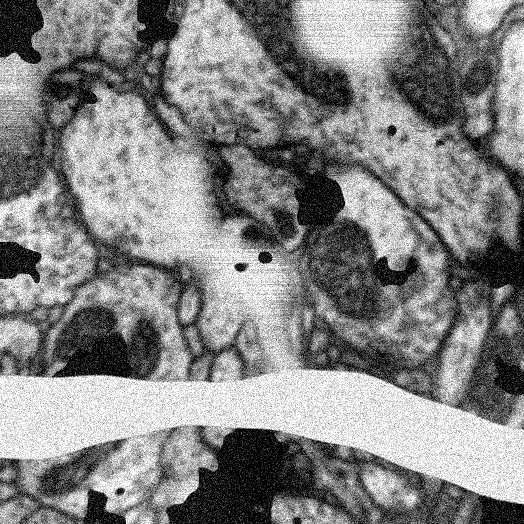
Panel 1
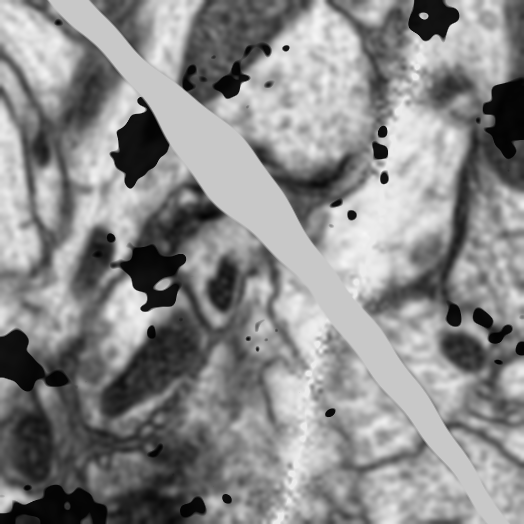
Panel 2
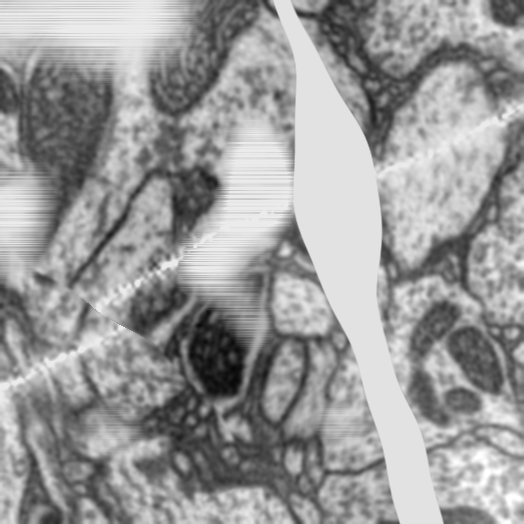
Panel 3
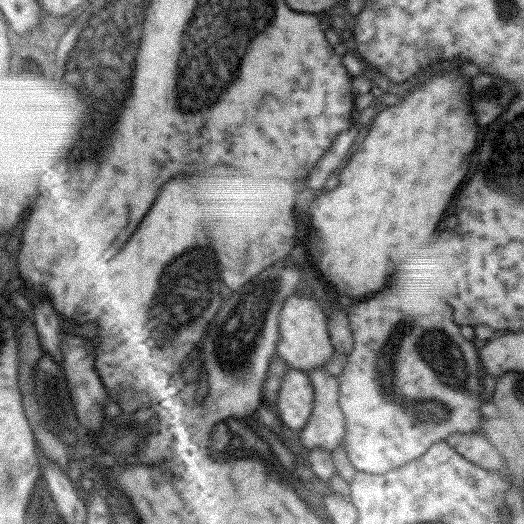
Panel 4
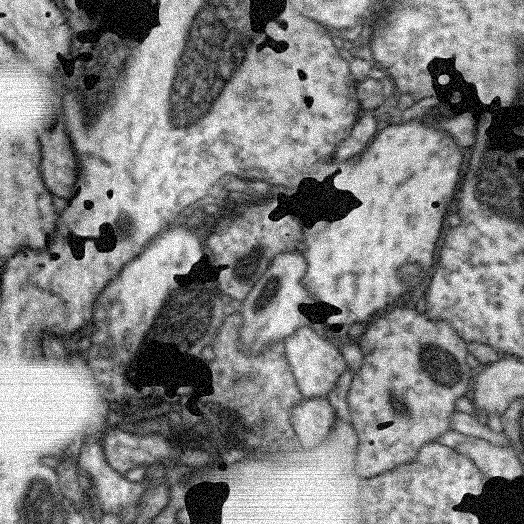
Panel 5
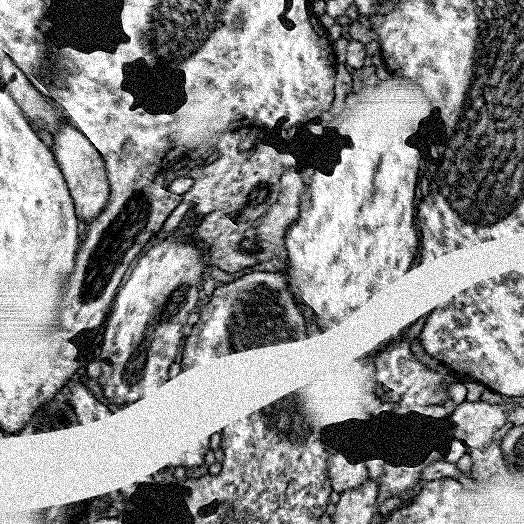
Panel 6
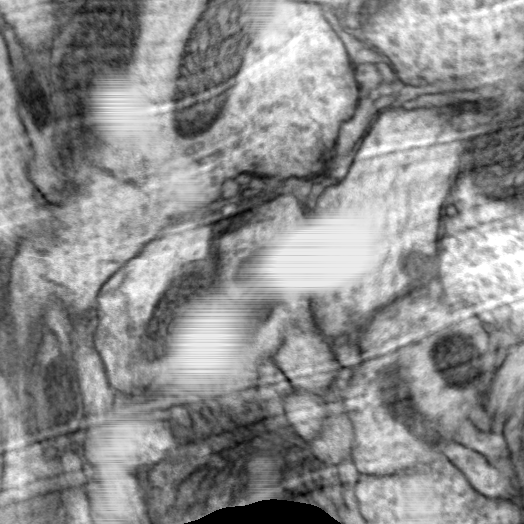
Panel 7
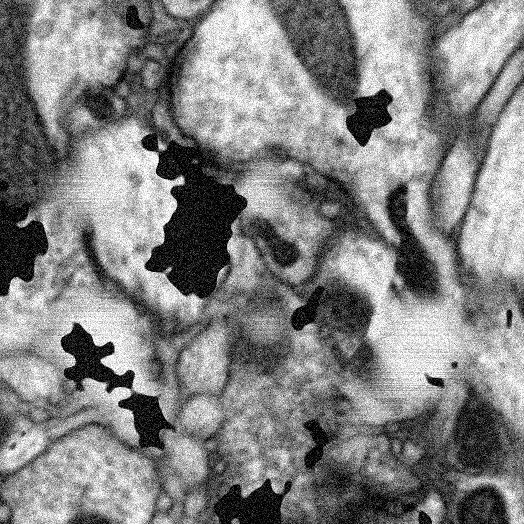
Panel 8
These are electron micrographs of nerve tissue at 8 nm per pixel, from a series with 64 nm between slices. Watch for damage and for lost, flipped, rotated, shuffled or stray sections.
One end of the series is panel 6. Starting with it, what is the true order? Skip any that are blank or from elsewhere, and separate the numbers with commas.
6, 8, 2, 5, 7, 1, 4, 3

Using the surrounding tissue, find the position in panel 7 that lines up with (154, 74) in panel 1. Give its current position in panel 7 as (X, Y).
(366, 83)

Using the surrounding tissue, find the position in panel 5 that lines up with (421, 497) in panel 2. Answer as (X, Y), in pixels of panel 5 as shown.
(415, 503)

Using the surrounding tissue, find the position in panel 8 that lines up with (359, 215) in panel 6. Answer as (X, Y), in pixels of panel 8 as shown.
(155, 234)

